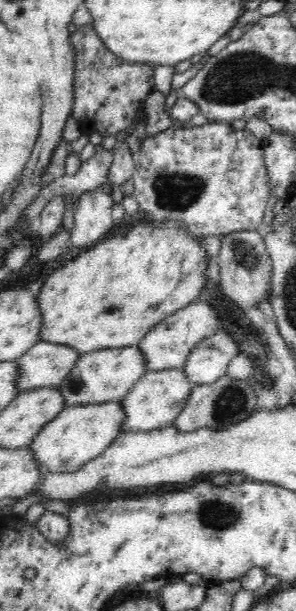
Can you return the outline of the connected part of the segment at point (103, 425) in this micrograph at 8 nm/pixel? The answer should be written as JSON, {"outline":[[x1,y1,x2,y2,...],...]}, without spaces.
{"outline":[[122,402,66,405,53,421,43,426,28,446,33,450,39,471,43,474,74,472,101,455,121,433,121,425,125,421,125,410,121,405]]}

